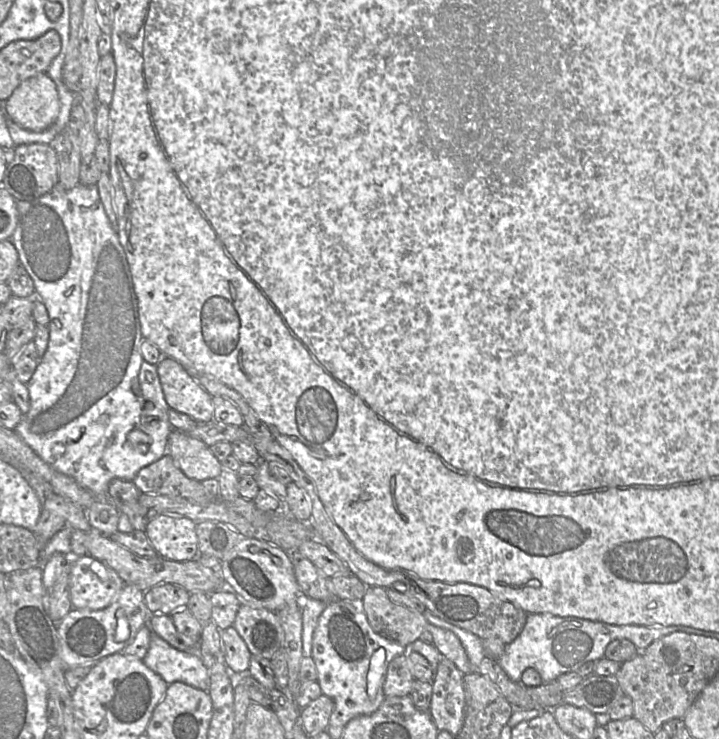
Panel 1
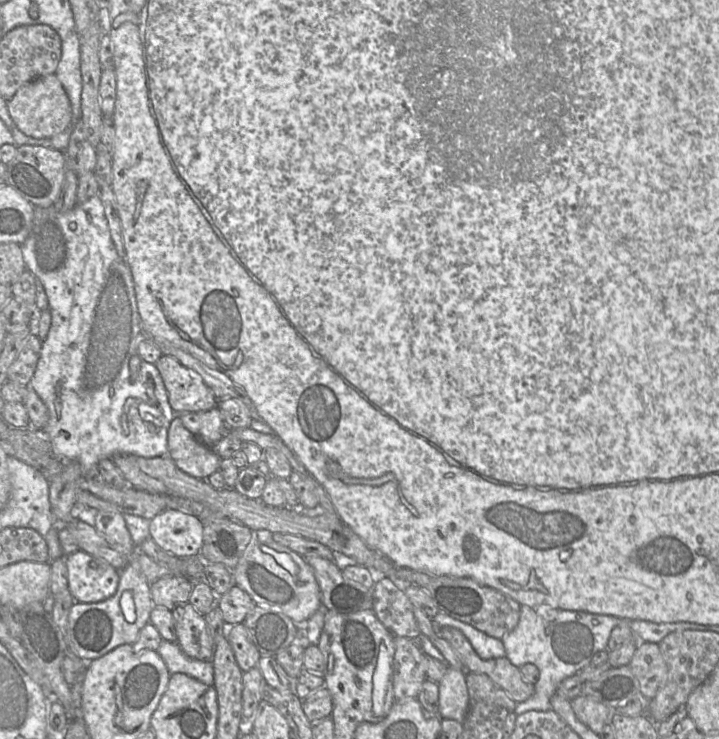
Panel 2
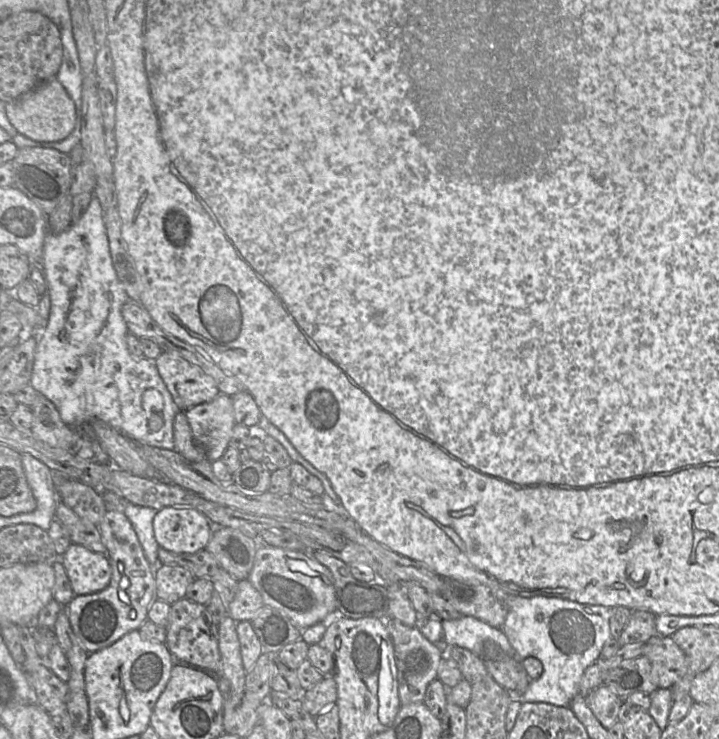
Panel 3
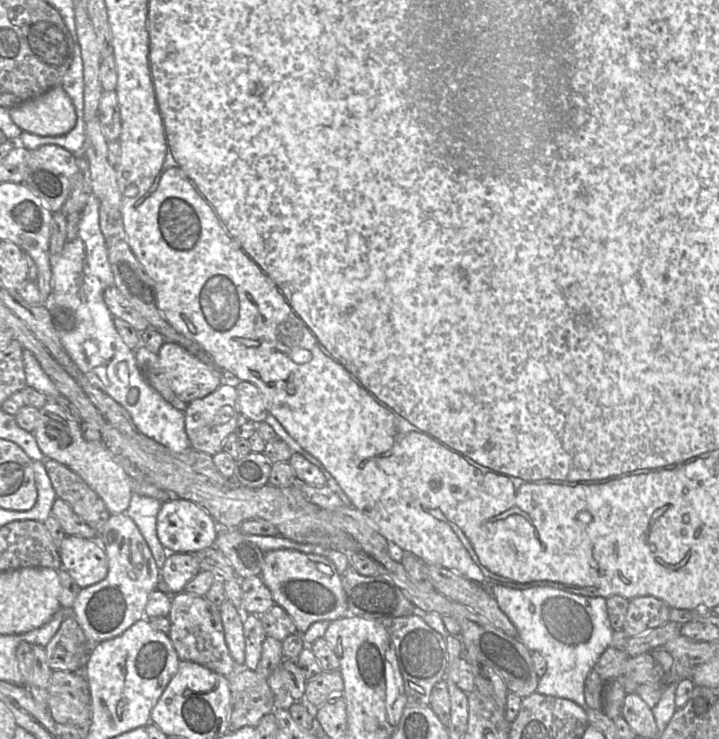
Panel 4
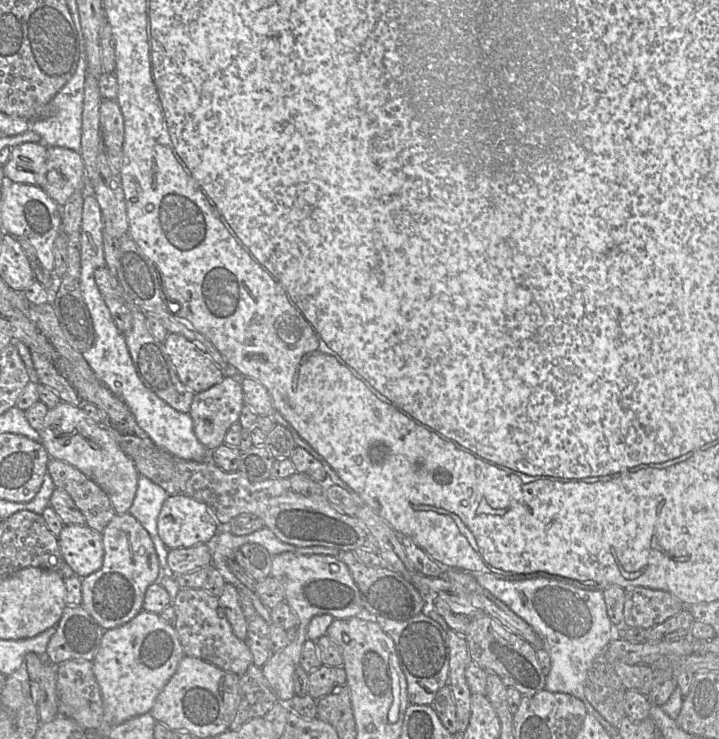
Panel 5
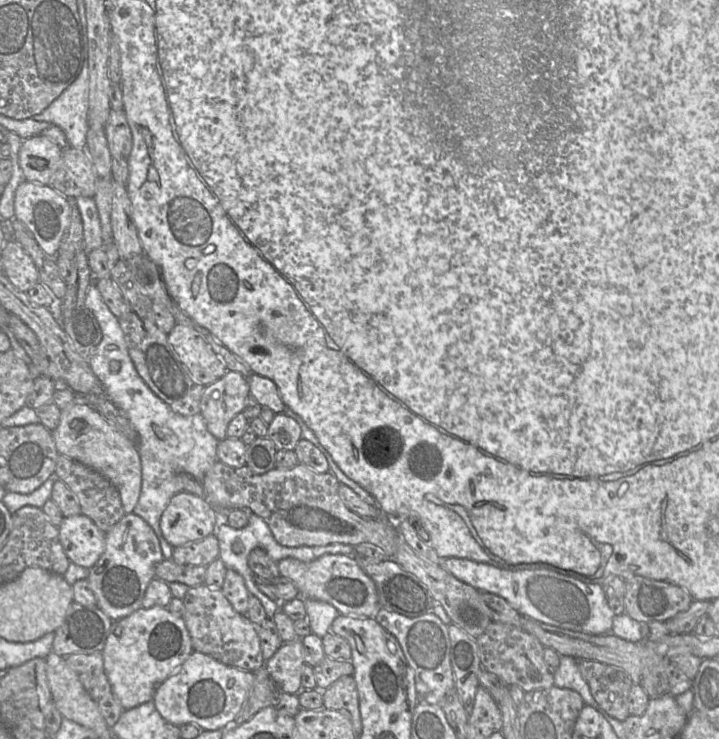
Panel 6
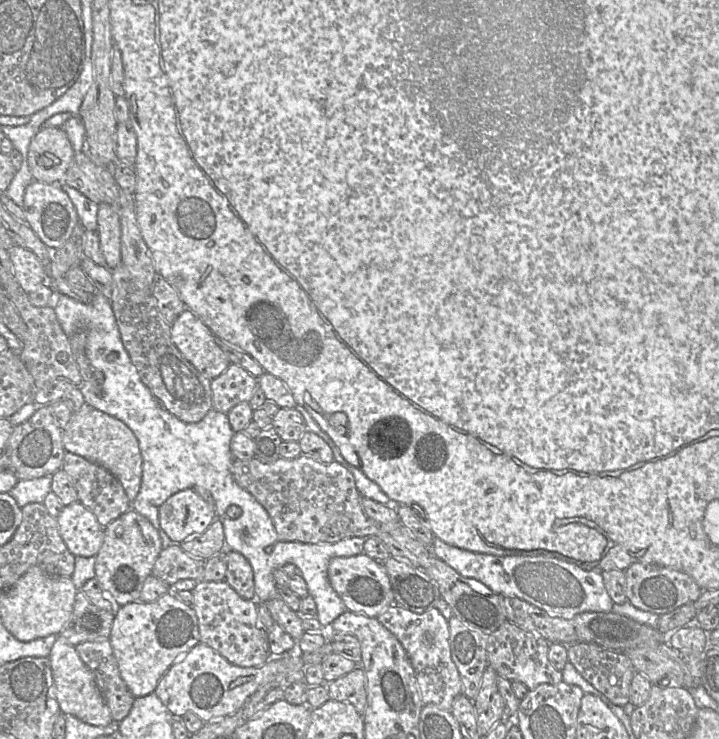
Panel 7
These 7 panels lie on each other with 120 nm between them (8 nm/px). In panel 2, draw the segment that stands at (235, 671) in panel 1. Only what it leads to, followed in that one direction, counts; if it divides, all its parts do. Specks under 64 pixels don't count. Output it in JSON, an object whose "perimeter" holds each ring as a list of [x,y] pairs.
{"perimeter":[[[243,623],[229,626],[226,637],[233,650],[236,662],[243,672],[256,667],[261,655],[251,641]]]}

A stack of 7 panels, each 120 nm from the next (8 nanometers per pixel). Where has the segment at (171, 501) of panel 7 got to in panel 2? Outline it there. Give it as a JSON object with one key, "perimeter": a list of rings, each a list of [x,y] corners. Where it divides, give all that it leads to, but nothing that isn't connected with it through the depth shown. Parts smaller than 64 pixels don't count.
{"perimeter":[[[167,509],[150,520],[149,533],[164,551],[181,558],[200,556],[204,523],[196,516]]]}

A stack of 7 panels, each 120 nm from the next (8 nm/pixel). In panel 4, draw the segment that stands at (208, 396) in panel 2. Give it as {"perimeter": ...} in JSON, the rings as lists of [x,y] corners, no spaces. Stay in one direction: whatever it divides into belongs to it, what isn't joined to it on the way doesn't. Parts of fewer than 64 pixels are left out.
{"perimeter":[[[165,341],[158,356],[172,390],[177,397],[187,404],[214,392],[224,381],[234,381],[232,377],[213,364],[208,364],[183,346],[172,341]]]}

